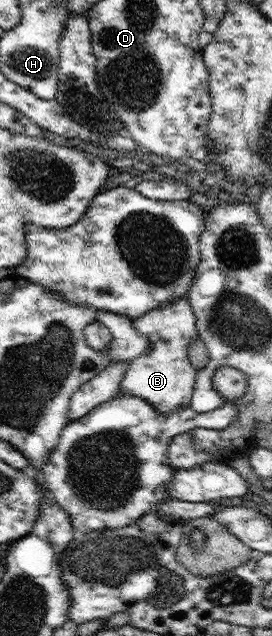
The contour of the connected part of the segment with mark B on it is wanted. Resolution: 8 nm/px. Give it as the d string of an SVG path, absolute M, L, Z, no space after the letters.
M182 296L177 302L150 310L135 319L133 326L145 339L149 339L151 348L127 362L127 370L119 383L118 394L132 394L144 398L157 412L170 414L190 405L194 393L197 369L190 363L189 348L197 340L196 316L188 297Z

